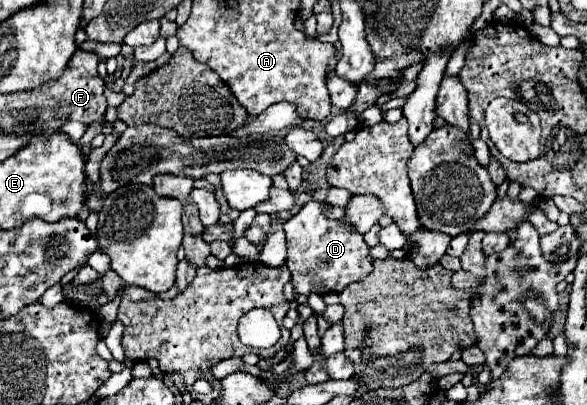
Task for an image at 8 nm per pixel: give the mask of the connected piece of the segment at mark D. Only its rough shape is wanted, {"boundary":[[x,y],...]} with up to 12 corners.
{"boundary":[[307,202],[283,224],[297,294],[341,292],[373,272],[353,226]]}

